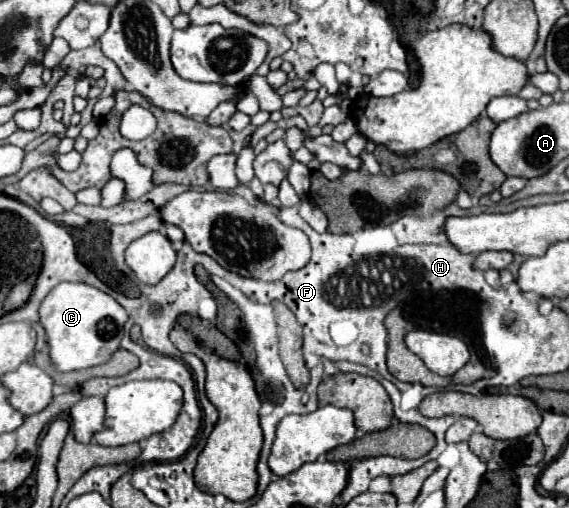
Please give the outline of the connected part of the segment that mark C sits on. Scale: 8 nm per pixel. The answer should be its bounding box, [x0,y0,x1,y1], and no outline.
[39,282,127,372]

